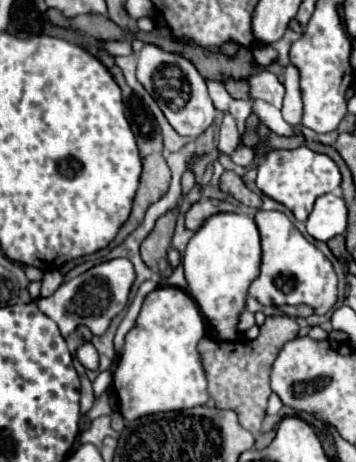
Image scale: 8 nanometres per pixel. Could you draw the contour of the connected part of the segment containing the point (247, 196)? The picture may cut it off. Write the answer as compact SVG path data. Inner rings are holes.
M225 171L221 175L221 189L225 193L229 193L231 197L235 197L239 203L249 205L249 207L261 207L261 197L255 195L253 191L249 191L243 183L243 179L235 173L235 171Z

